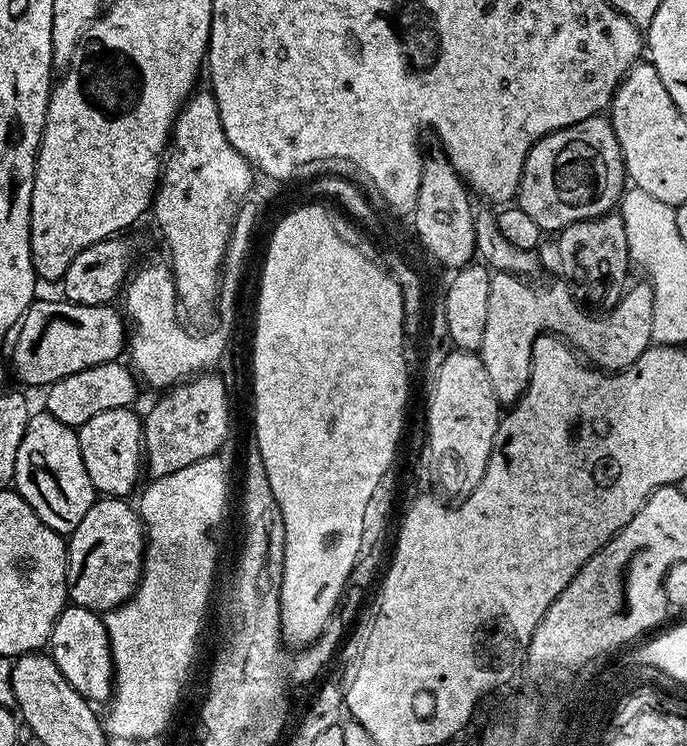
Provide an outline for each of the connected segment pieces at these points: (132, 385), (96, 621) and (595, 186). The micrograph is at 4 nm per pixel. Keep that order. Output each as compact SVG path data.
M111 360L98 366L90 366L86 370L78 370L78 374L70 374L58 382L47 385L43 407L58 422L79 430L94 414L102 414L102 410L114 410L135 405L137 377L127 363Z
M65 606L60 611L60 617L54 622L50 655L58 670L62 670L66 682L70 682L70 686L74 686L74 690L89 702L107 701L111 697L114 673L112 651L108 649L108 631L104 628L103 619L92 609Z
M591 116L543 136L524 163L518 206L545 233L559 233L574 222L609 215L626 191L624 155L611 119Z

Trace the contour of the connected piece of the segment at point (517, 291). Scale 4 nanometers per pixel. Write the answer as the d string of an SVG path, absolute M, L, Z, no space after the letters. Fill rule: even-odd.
M493 271L491 277L490 314L486 314L486 334L478 355L486 366L486 374L490 374L490 386L494 386L494 394L501 405L515 404L526 390L532 373L532 347L538 337L547 332L559 334L577 353L609 373L621 372L653 345L654 294L651 283L633 283L614 307L600 315L582 306L567 283L527 284L524 281L527 279L515 272Z

